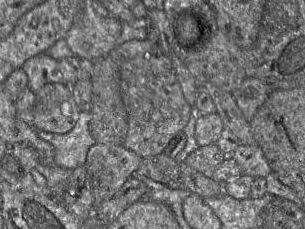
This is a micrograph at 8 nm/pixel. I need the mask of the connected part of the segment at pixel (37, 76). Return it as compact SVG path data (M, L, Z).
M38 53L24 62L21 67L28 77L28 86L34 93L47 83L65 84L59 63L47 53Z

